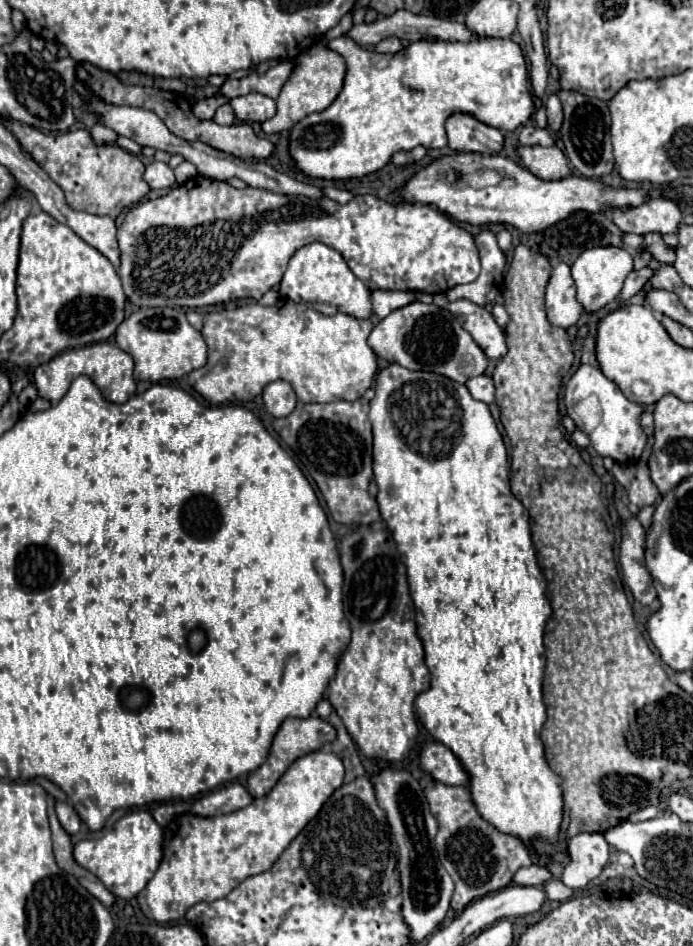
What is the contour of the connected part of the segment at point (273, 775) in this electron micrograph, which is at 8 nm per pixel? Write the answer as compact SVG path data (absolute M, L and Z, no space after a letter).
M289 717L289 719L285 719L283 725L279 727L275 739L273 739L273 745L271 745L267 761L257 771L253 771L249 775L249 779L247 779L247 791L249 791L249 795L251 797L265 797L275 787L275 783L279 781L279 777L287 771L287 767L295 759L299 759L299 757L303 757L303 755L307 755L311 751L321 749L323 743L333 741L333 739L335 739L335 729L327 721L323 721L319 717L307 717L307 719L293 719L293 717Z

